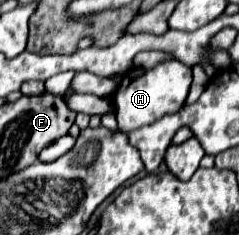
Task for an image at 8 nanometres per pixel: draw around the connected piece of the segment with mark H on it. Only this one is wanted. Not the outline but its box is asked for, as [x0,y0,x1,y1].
[114,61,192,133]

